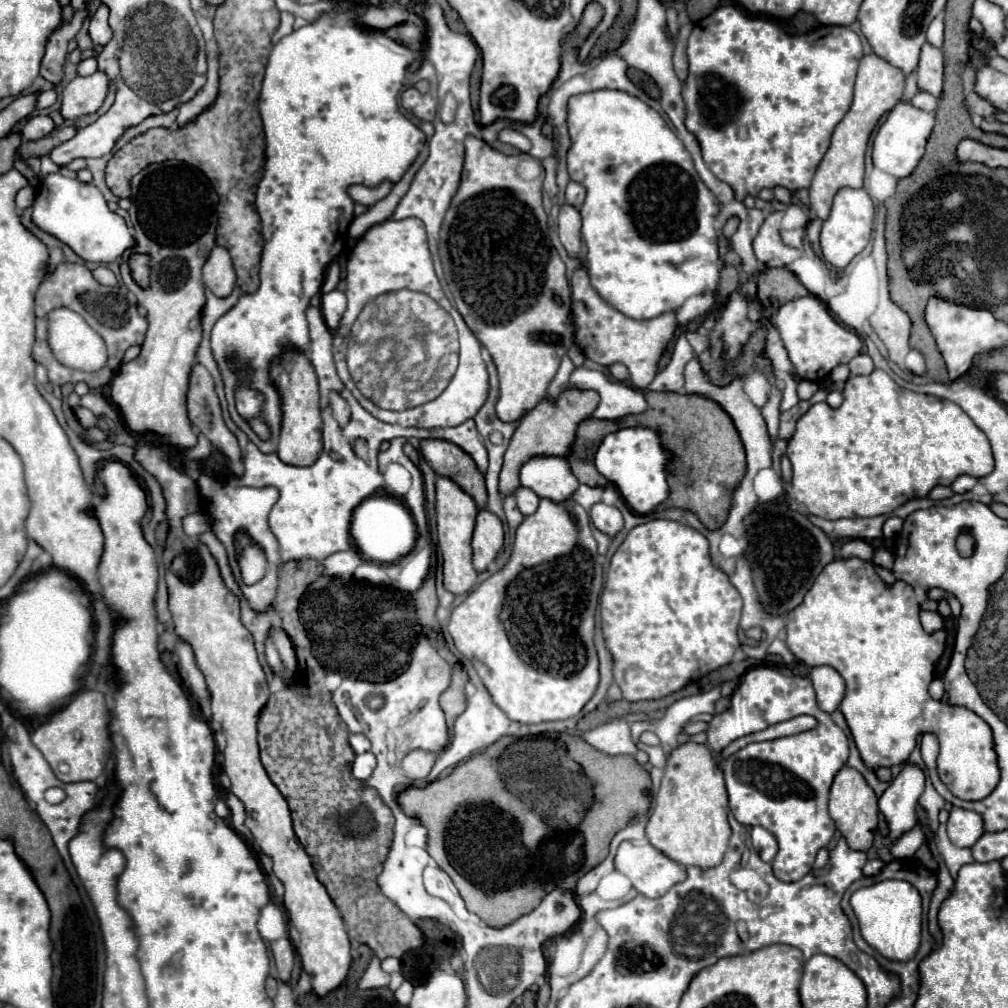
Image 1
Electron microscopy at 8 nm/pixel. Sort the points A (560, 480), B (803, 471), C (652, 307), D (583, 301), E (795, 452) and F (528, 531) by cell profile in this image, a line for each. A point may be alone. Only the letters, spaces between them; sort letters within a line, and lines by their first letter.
A
B E
C
D
F

